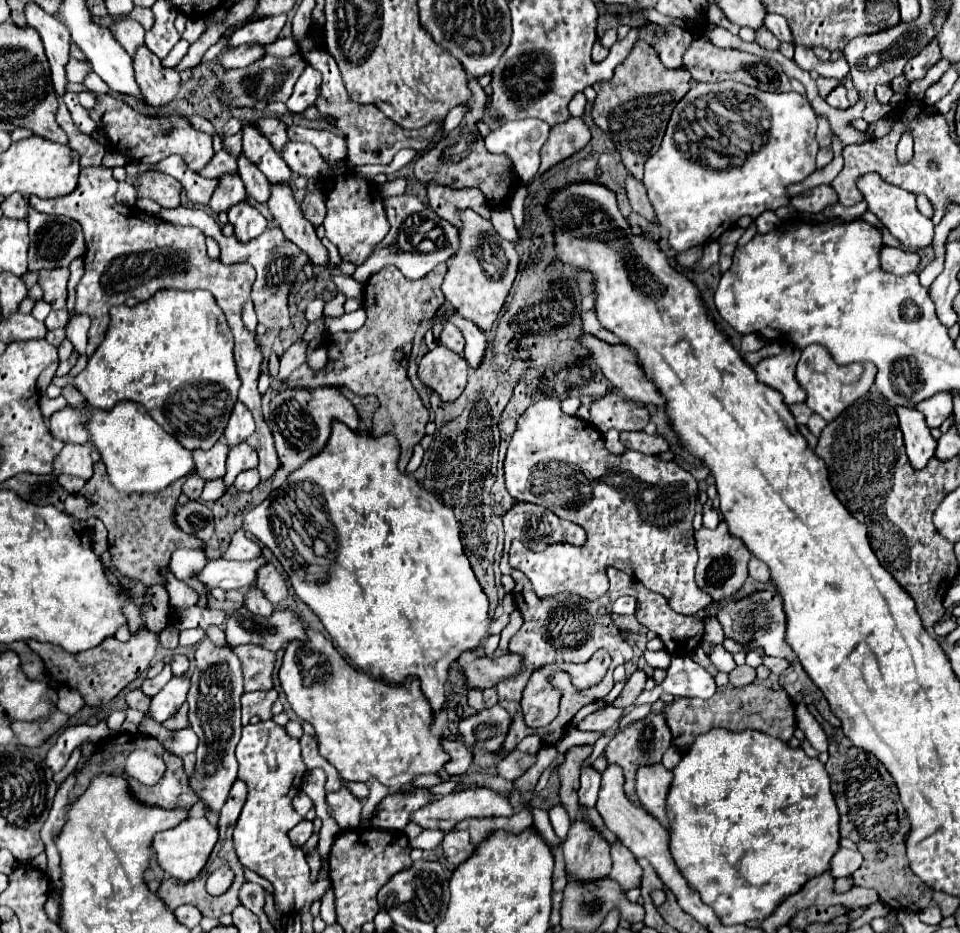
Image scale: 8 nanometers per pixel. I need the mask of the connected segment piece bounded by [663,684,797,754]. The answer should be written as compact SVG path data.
M749 684L741 688L725 686L715 692L709 700L695 700L695 698L675 698L673 704L669 704L663 710L667 724L673 734L673 744L679 748L679 752L687 752L687 748L695 742L697 736L709 732L711 728L727 728L727 730L745 730L755 728L769 736L775 736L783 742L789 742L793 738L793 732L797 730L795 720L795 704L789 700L787 692L783 690L771 690L761 684Z

